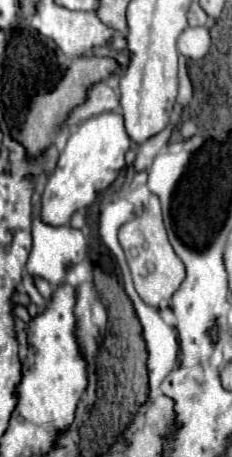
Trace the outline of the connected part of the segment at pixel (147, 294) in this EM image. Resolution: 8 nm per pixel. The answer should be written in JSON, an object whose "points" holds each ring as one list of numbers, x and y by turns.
{"points":[[155,195,151,197,143,215,137,215,135,219,127,221,121,227,119,243,127,255,127,263,129,263,133,283,135,283,139,297,151,307,159,307,163,301,169,301,171,289,175,293,185,279,185,265,177,257,177,253,173,251,173,247,167,239,167,231,165,231,163,217,161,217,161,205,159,205,159,199]]}

